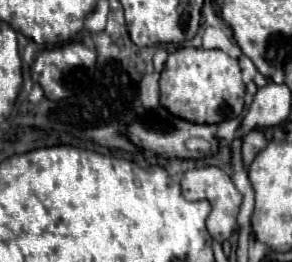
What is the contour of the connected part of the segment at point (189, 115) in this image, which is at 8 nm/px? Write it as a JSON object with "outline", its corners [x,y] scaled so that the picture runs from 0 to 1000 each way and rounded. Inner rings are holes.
{"outline":[[[613,183],[579,206],[545,328],[551,405],[654,473],[750,473],[825,443],[839,412],[839,321],[825,305],[818,237],[757,191]]]}

